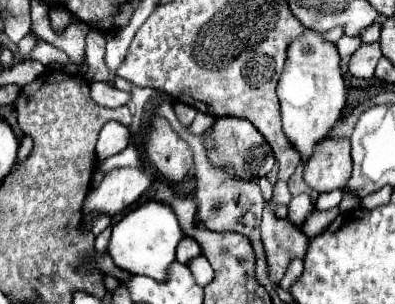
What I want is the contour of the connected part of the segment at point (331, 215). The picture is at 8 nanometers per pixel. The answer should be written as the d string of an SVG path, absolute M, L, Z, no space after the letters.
M339 207L335 209L329 209L329 211L317 211L315 215L311 215L311 219L305 223L303 227L303 233L307 237L317 237L319 233L325 231L325 227L339 215Z

